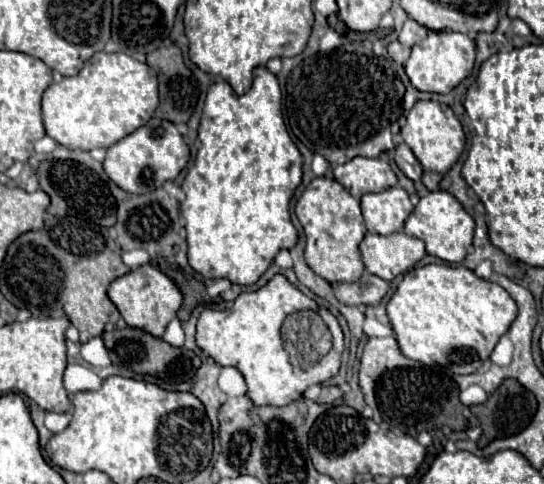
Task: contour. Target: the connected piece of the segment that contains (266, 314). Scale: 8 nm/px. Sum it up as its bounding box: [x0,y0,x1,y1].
[196,274,344,406]

